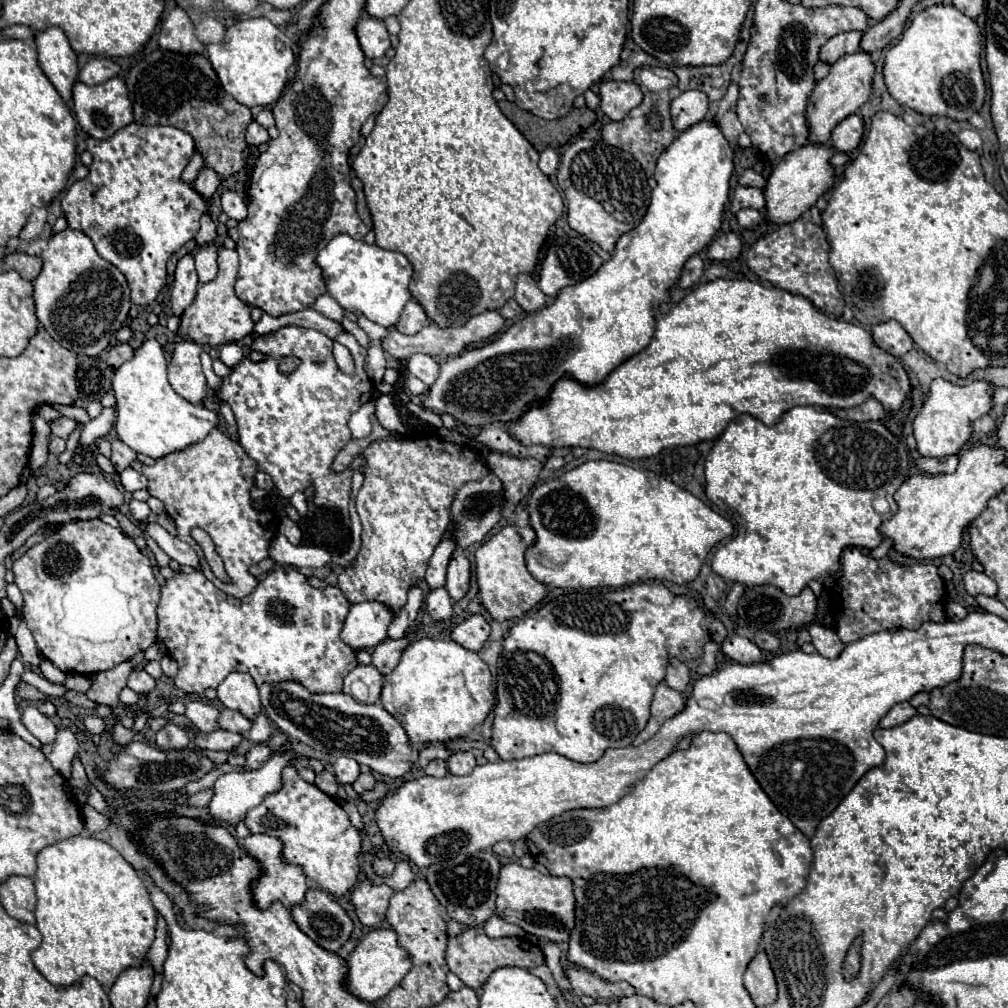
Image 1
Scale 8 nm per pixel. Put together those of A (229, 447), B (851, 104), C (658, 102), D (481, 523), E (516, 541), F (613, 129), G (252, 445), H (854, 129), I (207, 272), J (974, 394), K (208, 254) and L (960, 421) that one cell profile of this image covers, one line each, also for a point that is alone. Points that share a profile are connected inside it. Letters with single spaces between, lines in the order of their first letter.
A
B
C F
D
E
G
H
I K
J L

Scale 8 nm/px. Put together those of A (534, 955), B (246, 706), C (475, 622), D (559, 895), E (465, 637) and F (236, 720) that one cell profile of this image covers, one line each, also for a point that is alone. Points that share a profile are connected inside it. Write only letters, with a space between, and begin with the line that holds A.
A
B
C E
D
F

